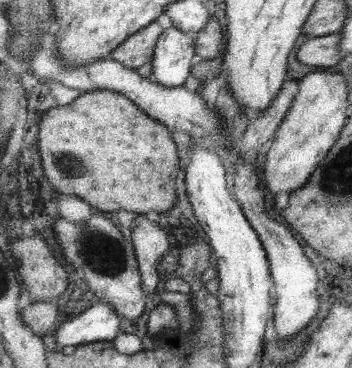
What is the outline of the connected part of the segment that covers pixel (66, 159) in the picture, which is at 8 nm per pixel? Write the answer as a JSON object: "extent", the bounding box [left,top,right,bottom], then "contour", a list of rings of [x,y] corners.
{"extent":[36,89,183,214],"contour":[[[104,89],[84,92],[74,104],[50,110],[44,120],[41,118],[40,136],[37,138],[36,144],[40,148],[38,151],[42,152],[46,176],[62,194],[88,200],[101,211],[130,210],[137,214],[166,212],[178,200],[176,178],[183,170],[180,168],[175,133],[120,92]]]}

